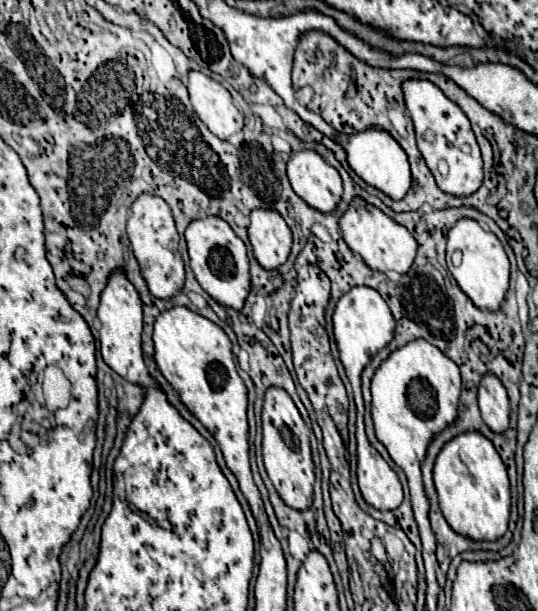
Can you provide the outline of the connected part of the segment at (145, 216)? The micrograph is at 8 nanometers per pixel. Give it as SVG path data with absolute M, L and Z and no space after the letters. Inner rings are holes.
M151 193L139 195L139 199L135 199L135 203L131 205L131 217L127 221L127 235L131 241L133 253L141 265L141 273L149 285L151 295L159 299L175 297L183 287L185 271L183 271L181 255L177 251L179 233L175 229L175 221L167 203Z

